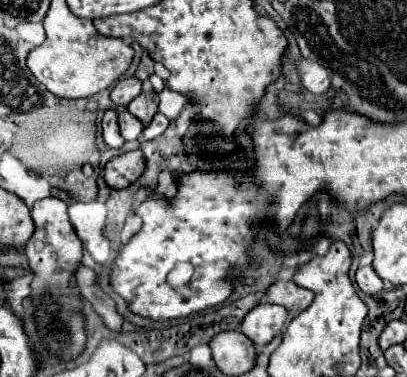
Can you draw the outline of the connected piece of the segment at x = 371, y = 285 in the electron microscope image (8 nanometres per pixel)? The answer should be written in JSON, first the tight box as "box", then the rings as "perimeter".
{"box":[356,267,382,295],"perimeter":[[[360,267],[356,271],[356,283],[368,295],[376,295],[382,291],[382,279],[376,275],[372,267]]]}

